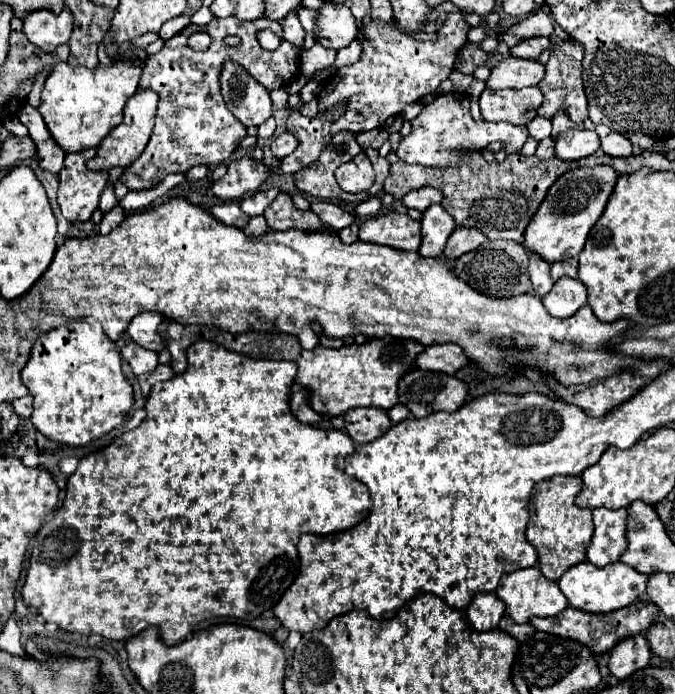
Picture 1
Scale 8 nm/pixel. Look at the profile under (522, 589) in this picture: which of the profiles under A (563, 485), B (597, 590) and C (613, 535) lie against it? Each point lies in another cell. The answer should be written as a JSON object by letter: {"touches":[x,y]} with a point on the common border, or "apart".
{"A":{"touches":[544,575]},"B":{"touches":[563,593]},"C":"apart"}

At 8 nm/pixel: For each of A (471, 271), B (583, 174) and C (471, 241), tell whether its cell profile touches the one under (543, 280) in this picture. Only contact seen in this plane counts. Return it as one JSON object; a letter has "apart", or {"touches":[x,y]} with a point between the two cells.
{"A":{"touches":[528,272]},"B":{"touches":[539,256]},"C":"apart"}

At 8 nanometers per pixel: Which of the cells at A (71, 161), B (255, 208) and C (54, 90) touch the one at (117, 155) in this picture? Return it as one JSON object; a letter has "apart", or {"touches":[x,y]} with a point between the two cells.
{"A":{"touches":[91,158]},"B":"apart","C":{"touches":[122,118]}}

